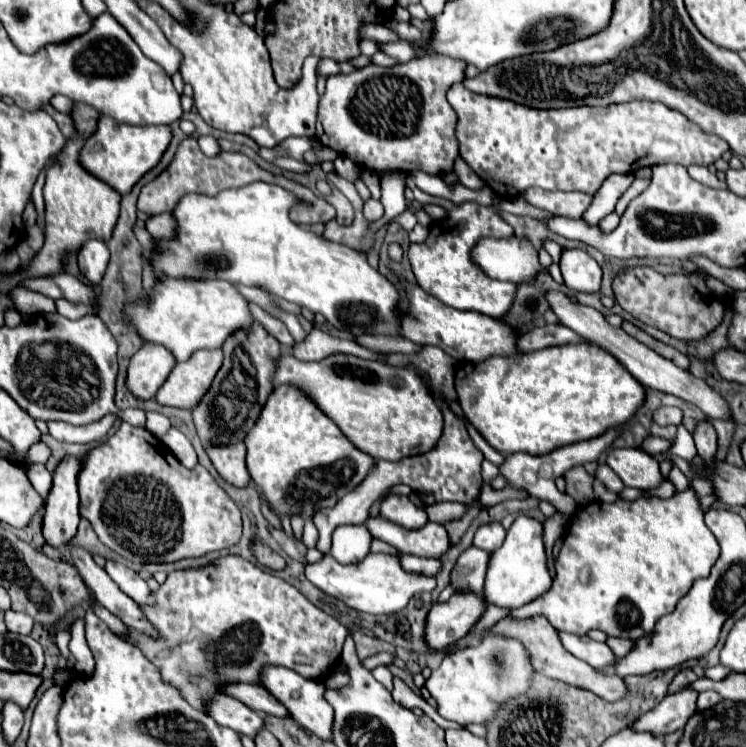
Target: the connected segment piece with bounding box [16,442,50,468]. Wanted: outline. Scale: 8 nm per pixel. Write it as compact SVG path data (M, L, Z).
M38 442L38 444L34 444L34 448L30 448L26 462L16 462L16 464L28 468L30 464L36 464L36 462L48 462L48 458L50 458L50 448L44 442Z

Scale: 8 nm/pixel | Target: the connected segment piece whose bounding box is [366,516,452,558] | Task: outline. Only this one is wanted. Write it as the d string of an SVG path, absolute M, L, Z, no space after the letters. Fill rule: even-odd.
M376 516L368 518L366 526L374 538L392 544L402 554L420 556L420 558L440 558L452 548L448 530L436 522L428 522L418 530L408 530Z

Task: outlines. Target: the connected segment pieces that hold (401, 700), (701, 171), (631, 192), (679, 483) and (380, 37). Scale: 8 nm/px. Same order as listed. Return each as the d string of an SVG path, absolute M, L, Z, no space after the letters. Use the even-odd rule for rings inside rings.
M394 676L392 696L394 696L394 700L396 700L398 704L406 706L406 708L420 708L425 715L432 718L432 720L444 730L455 727L462 728L458 723L442 718L435 707L429 705L424 698L417 696L414 690L410 690L405 682L396 676Z
M690 166L690 168L688 168L688 174L690 174L694 180L702 182L704 186L710 186L710 188L726 188L726 184L720 182L720 180L716 178L716 174L712 174L706 166Z
M635 178L631 186L620 196L618 204L616 204L616 212L618 215L622 215L630 200L640 195L650 184L650 180Z
M675 466L670 471L668 478L674 483L676 493L684 491L690 483L687 477Z
M364 24L360 28L360 38L368 38L368 40L378 40L378 42L392 42L398 40L398 36L394 32L390 32L386 26L382 24Z

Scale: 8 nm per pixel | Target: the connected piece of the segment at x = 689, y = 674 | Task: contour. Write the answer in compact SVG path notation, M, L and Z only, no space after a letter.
M690 668L688 670L680 670L678 674L676 674L676 678L672 680L672 684L668 686L668 692L672 694L672 692L678 692L680 688L684 688L686 684L690 684L690 682L694 682L698 676Z

